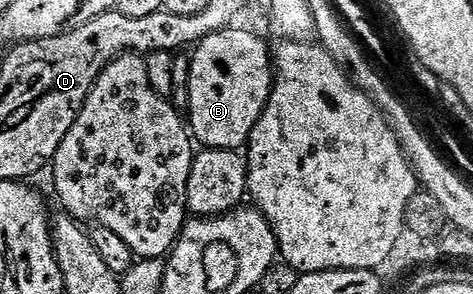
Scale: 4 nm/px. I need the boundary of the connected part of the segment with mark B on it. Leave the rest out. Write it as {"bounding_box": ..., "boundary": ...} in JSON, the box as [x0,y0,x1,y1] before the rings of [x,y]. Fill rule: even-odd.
{"bounding_box":[186,33,274,151],"boundary":[[[224,33],[221,37],[215,35],[207,36],[199,42],[200,50],[196,53],[196,58],[192,61],[192,74],[188,77],[188,113],[186,109],[186,121],[190,126],[190,133],[197,142],[201,141],[204,149],[231,150],[240,151],[251,142],[252,133],[258,128],[260,120],[264,117],[264,110],[268,106],[271,99],[272,87],[274,84],[274,57],[270,52],[270,45],[263,41],[260,37],[255,37],[252,33]]]}

